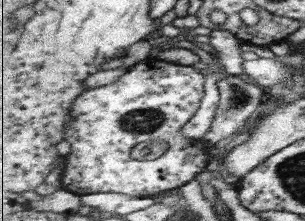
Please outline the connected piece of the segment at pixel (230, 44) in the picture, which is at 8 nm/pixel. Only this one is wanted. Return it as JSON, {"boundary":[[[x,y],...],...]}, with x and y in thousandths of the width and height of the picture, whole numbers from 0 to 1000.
{"boundary":[[[702,131],[685,167],[689,199],[715,231],[731,317],[761,339],[803,344],[800,253],[793,253],[793,190],[754,140]]]}

